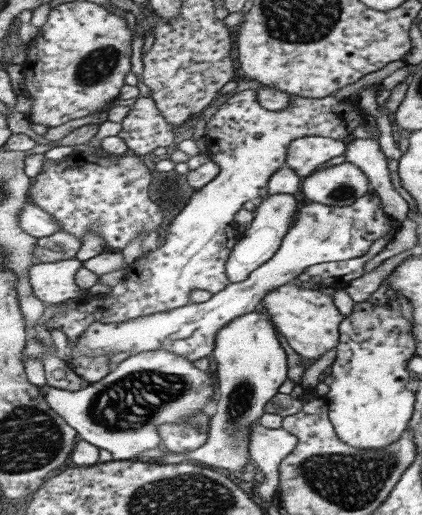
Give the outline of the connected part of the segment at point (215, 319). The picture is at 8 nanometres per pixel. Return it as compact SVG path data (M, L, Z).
M373 189L349 206L310 202L299 209L295 224L285 235L277 254L254 270L249 278L231 283L207 302L190 302L181 308L149 314L127 322L93 322L79 338L77 345L85 355L91 357L120 351L136 355L152 350L170 350L195 363L195 360L213 353L219 330L228 326L231 320L257 311L269 292L295 282L297 276L301 276L306 268L314 264L341 262L363 256L376 240L385 234L391 236L397 225L398 222L385 212L378 192Z

